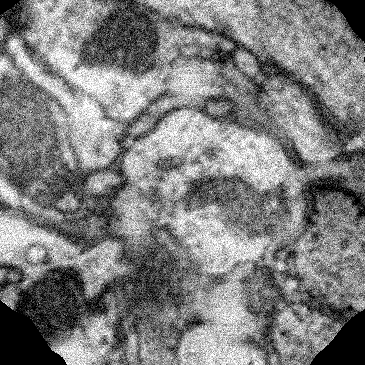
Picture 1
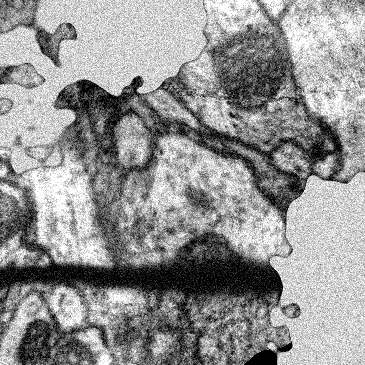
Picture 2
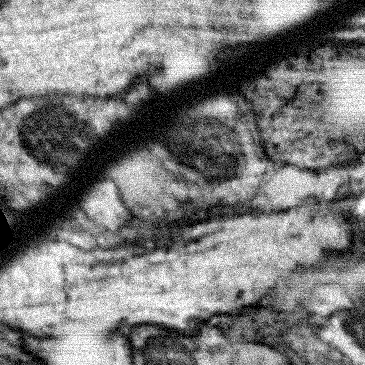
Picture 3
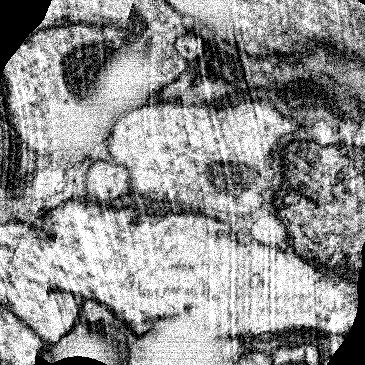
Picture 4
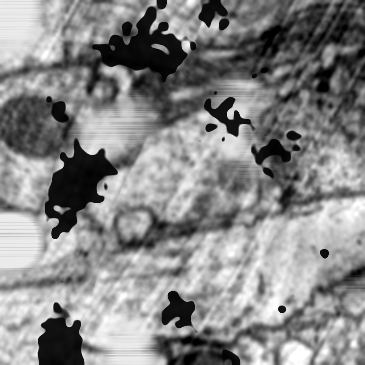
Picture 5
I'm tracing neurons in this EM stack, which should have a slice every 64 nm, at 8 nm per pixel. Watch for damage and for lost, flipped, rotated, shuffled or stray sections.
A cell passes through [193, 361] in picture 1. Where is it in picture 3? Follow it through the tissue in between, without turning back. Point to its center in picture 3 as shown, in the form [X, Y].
[329, 297]

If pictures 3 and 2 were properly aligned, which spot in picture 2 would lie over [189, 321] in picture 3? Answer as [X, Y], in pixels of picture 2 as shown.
[35, 241]

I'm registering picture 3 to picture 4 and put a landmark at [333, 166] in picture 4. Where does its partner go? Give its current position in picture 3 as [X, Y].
[283, 82]

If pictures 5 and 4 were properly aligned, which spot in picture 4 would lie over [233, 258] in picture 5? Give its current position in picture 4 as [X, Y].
[187, 252]

